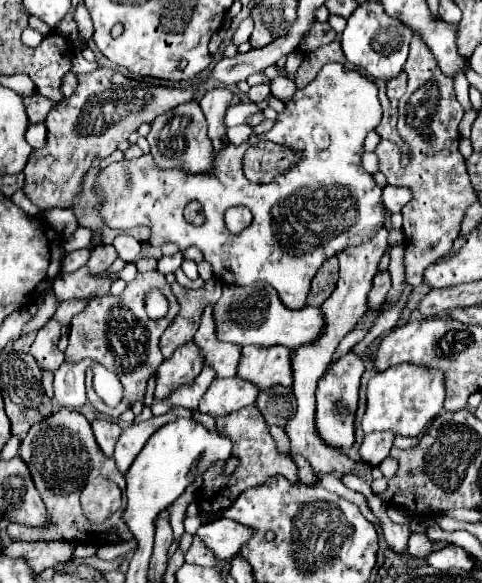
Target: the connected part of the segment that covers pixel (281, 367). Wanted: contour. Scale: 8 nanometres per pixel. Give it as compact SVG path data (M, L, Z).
M245 346L241 350L241 362L237 366L237 378L255 384L259 390L267 390L275 384L291 386L291 352L285 346L257 348Z

